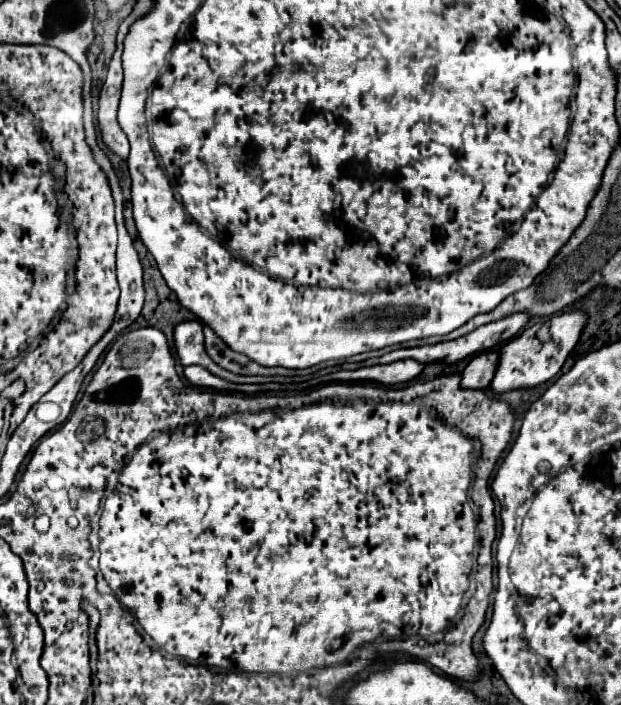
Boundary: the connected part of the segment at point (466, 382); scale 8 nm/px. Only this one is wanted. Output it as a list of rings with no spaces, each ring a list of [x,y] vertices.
[[[486,351],[476,355],[462,373],[462,387],[486,389],[494,377],[498,365],[498,351]]]

